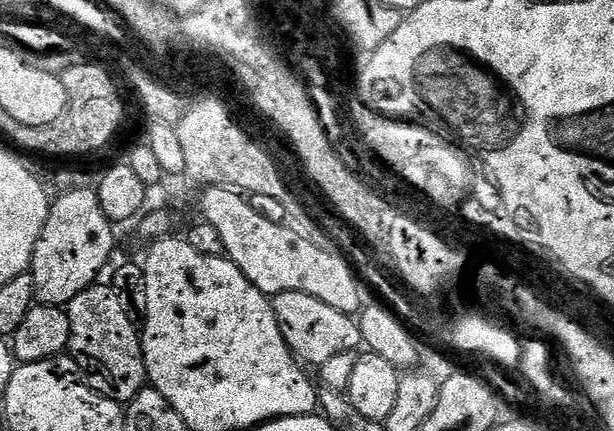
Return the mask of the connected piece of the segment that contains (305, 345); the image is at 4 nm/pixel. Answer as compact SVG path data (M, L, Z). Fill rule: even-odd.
M281 292L272 298L272 303L284 342L303 365L320 366L336 354L363 347L362 331L357 319L349 312L336 310L336 306L328 306L328 302L320 302L320 298L312 298L312 294Z

